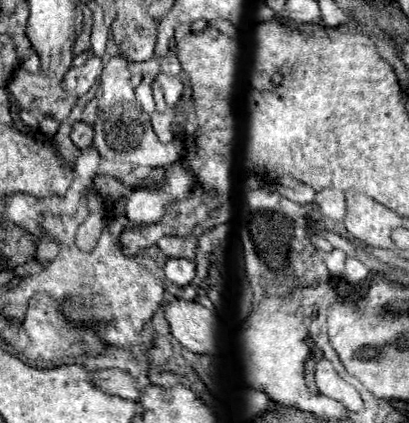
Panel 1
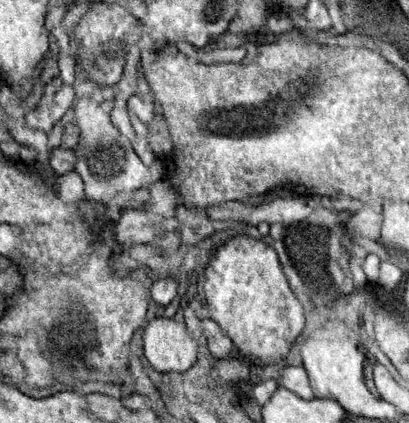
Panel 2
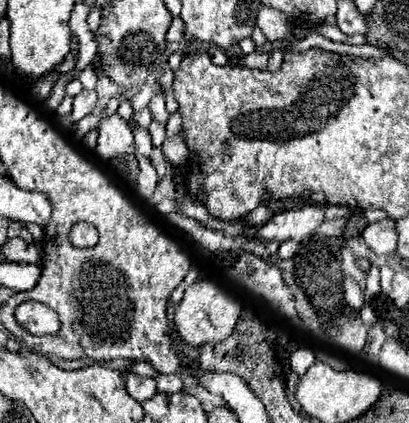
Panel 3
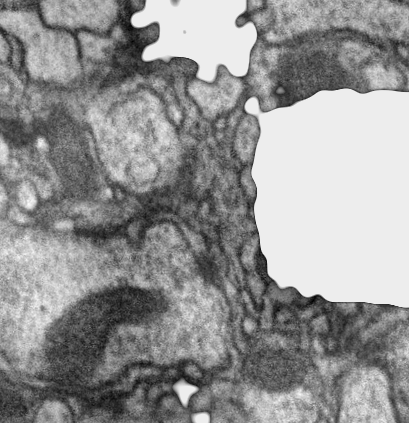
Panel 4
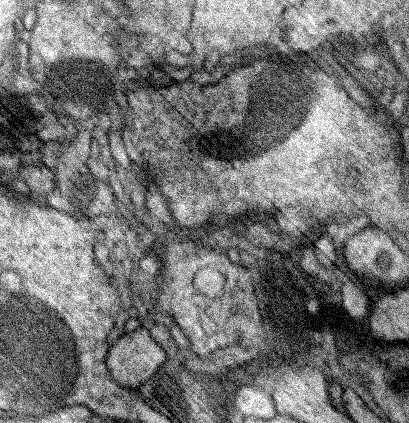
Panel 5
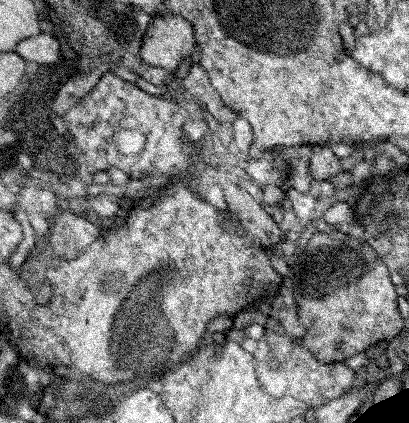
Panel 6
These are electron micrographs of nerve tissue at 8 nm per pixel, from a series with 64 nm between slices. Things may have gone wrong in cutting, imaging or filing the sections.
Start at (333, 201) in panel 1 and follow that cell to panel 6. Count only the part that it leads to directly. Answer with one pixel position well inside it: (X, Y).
(38, 226)

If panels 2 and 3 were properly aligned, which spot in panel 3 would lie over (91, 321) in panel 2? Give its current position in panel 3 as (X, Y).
(122, 295)

